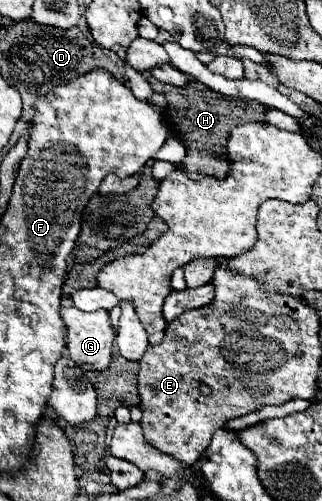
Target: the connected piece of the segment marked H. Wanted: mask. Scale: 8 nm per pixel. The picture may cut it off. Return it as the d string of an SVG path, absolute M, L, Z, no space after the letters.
M146 74L146 80L152 84L154 92L162 92L168 98L168 110L164 112L166 124L172 124L174 128L184 132L184 146L188 150L188 156L178 162L178 166L188 170L192 180L200 180L204 176L226 178L232 172L232 162L226 158L226 144L230 140L230 132L246 122L266 122L268 106L264 104L216 94L200 82L192 82L186 88L178 88L162 84L150 74Z

